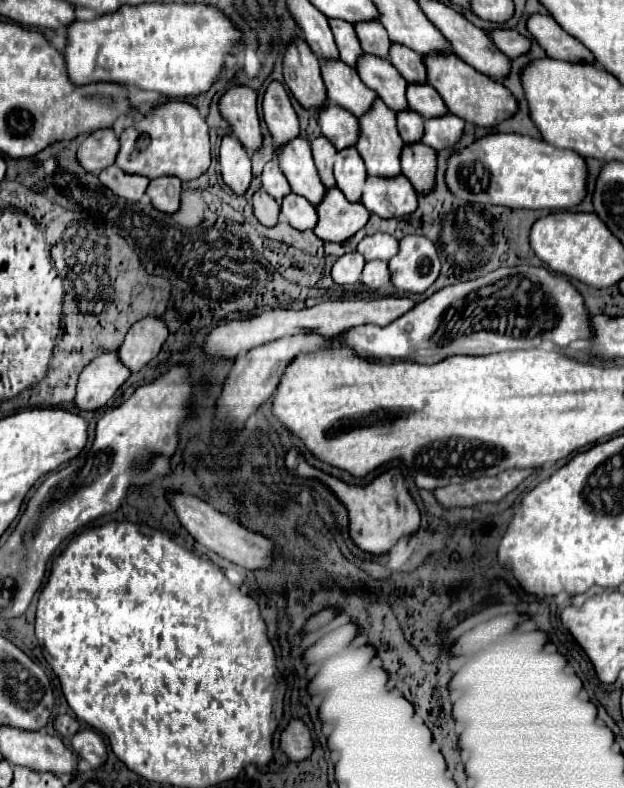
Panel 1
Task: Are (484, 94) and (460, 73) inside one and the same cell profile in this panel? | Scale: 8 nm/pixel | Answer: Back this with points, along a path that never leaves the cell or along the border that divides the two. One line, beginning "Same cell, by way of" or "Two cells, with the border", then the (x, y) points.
Same cell, by way of (476, 79)

